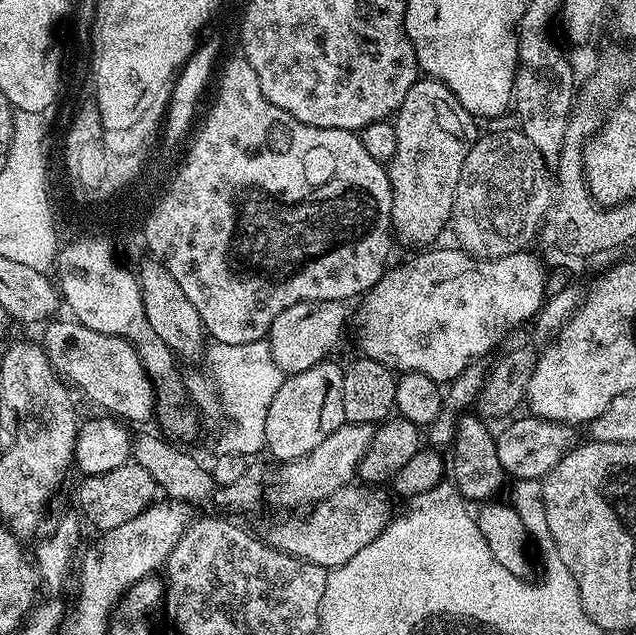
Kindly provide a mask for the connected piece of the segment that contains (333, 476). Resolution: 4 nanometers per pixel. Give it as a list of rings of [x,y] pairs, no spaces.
[[[348,424],[340,426],[316,450],[304,454],[299,460],[288,460],[281,465],[276,472],[276,484],[278,480],[278,500],[286,507],[286,510],[306,510],[315,504],[319,504],[328,494],[336,494],[343,486],[351,483],[358,475],[358,463],[362,461],[363,454],[374,437],[375,425],[372,424]]]

